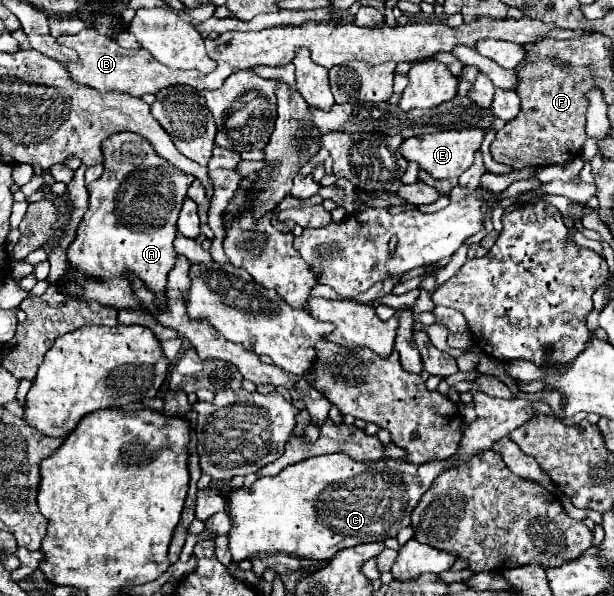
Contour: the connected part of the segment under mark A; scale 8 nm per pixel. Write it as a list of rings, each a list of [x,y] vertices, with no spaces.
[[[129,131],[115,133],[107,141],[103,141],[103,155],[105,155],[105,161],[103,161],[105,171],[97,181],[87,185],[89,209],[77,227],[75,241],[67,249],[69,271],[57,283],[57,287],[65,295],[73,295],[77,299],[87,299],[87,301],[99,301],[101,305],[115,307],[119,311],[121,309],[141,309],[149,313],[149,309],[135,297],[133,285],[127,279],[129,275],[135,275],[147,285],[151,293],[155,293],[155,305],[163,309],[167,303],[167,295],[165,295],[167,273],[175,267],[175,261],[177,261],[177,251],[173,247],[173,241],[177,237],[175,223],[179,217],[179,207],[183,205],[187,197],[187,189],[195,181],[195,177],[167,163],[163,157],[155,153],[149,141]]]

